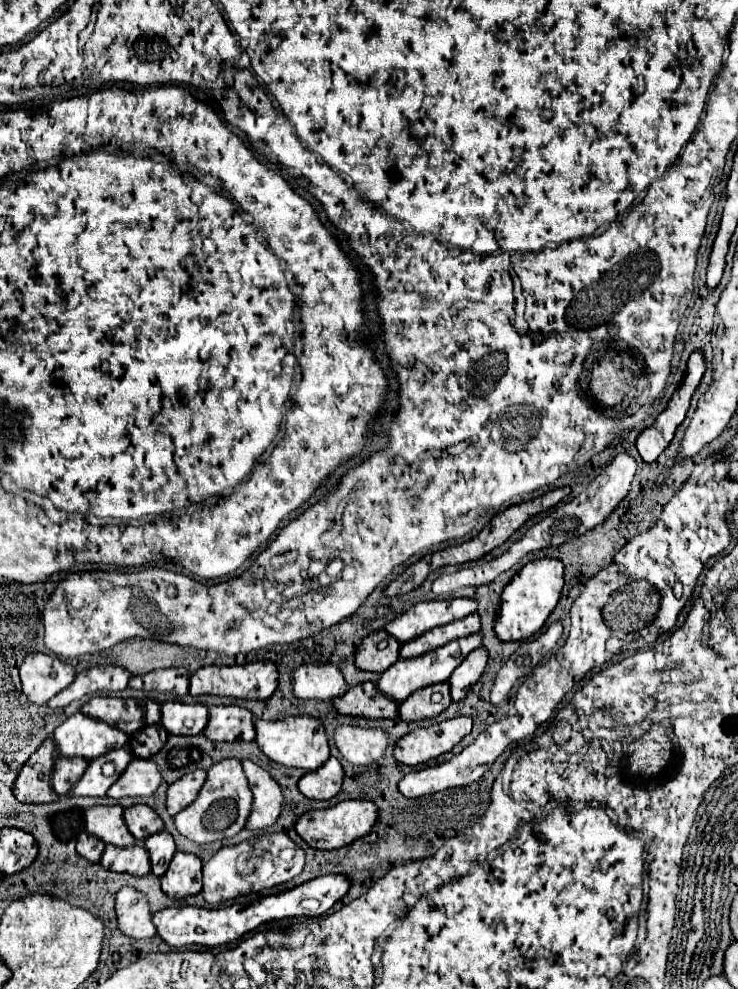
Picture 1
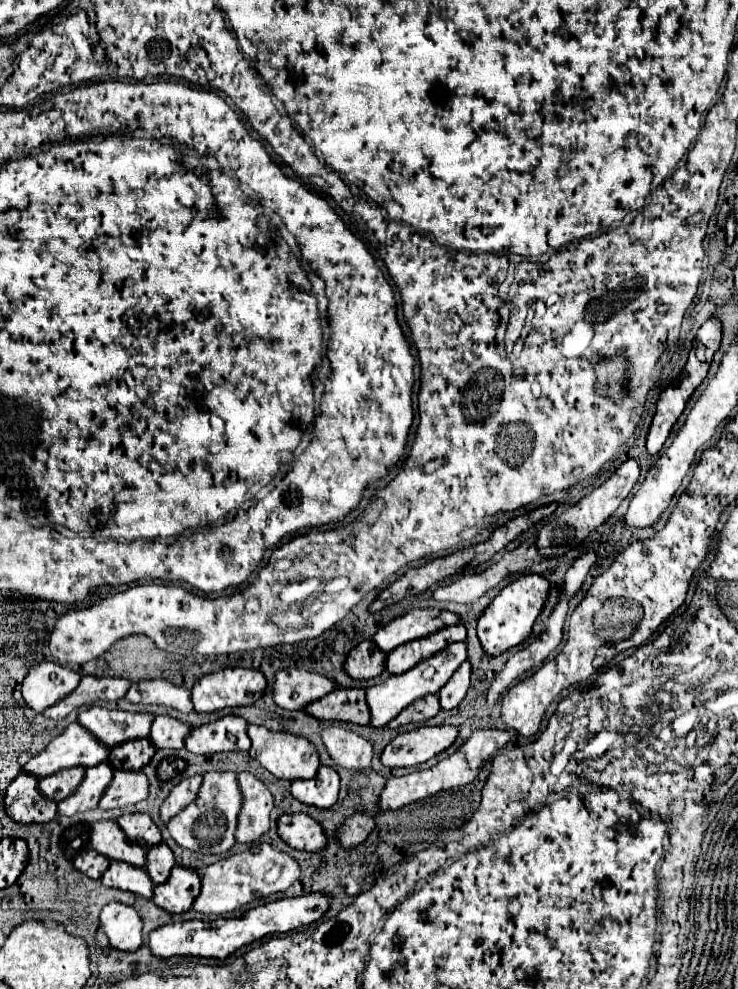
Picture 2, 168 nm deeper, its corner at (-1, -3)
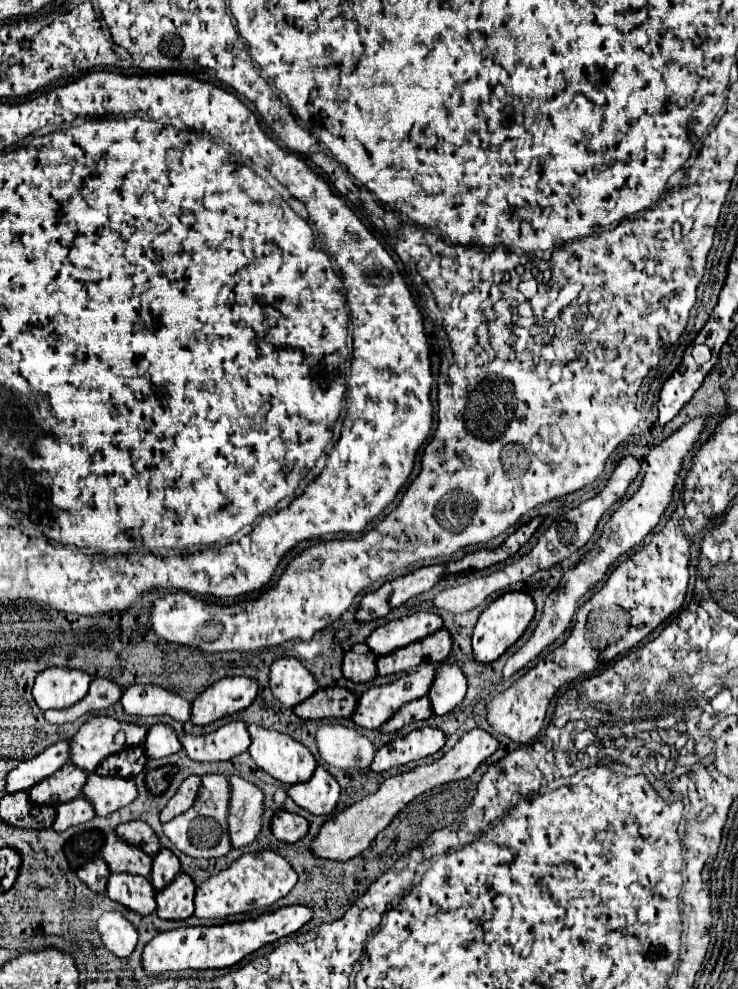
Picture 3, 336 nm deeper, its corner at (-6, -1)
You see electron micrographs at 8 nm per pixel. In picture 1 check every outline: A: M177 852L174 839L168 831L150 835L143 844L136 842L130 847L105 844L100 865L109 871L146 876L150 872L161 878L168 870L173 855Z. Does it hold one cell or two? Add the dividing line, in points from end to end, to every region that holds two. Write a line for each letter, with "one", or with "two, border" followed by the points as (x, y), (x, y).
A: two, border (143, 844), (148, 854), (151, 871)

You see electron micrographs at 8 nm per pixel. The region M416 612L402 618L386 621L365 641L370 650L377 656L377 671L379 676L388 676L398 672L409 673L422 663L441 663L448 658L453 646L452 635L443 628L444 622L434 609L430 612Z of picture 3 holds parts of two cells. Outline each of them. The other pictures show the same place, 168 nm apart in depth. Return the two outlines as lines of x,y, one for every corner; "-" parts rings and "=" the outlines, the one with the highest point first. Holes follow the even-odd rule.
418,609
410,615
386,621
374,629
365,643
377,657
385,656
443,628
444,622
434,609
421,611
=
442,628
422,640
377,657
378,674
388,676
398,672
409,673
422,663
441,663
448,658
452,646
452,635
446,628

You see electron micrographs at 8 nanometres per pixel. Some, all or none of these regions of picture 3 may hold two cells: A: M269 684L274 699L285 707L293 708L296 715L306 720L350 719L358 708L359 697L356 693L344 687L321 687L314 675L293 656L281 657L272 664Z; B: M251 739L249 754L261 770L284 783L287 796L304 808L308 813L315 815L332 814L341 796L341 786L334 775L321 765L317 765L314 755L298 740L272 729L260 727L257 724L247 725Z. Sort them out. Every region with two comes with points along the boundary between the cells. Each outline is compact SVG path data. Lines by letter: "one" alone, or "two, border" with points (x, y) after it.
A: two, border (321, 687), (307, 697), (293, 709)
B: two, border (317, 765), (312, 775), (305, 781), (290, 784), (286, 787)

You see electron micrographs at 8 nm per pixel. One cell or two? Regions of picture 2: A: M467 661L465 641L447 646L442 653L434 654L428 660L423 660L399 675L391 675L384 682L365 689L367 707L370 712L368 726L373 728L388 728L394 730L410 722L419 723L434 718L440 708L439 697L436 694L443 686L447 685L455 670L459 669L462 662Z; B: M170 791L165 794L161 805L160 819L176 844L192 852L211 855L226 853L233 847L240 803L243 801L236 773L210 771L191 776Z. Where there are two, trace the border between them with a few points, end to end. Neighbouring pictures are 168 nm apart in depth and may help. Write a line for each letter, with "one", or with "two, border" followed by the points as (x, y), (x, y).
A: two, border (435, 695), (430, 693), (413, 701), (384, 726)
B: two, border (202, 775), (196, 796), (165, 826)

